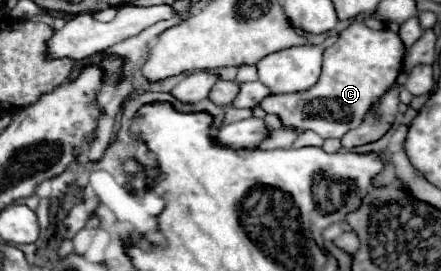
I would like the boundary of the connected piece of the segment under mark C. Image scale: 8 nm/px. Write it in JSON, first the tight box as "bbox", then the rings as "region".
{"bbox":[255,22,403,150],"region":[[[351,22],[337,34],[337,42],[323,50],[323,70],[317,84],[303,92],[291,94],[269,94],[263,98],[261,108],[267,114],[275,114],[281,120],[281,128],[269,128],[269,138],[255,146],[259,150],[291,148],[299,132],[313,130],[321,138],[341,138],[345,132],[357,128],[369,108],[377,104],[383,94],[395,84],[401,70],[403,44],[391,30],[371,30],[361,22]]]}

